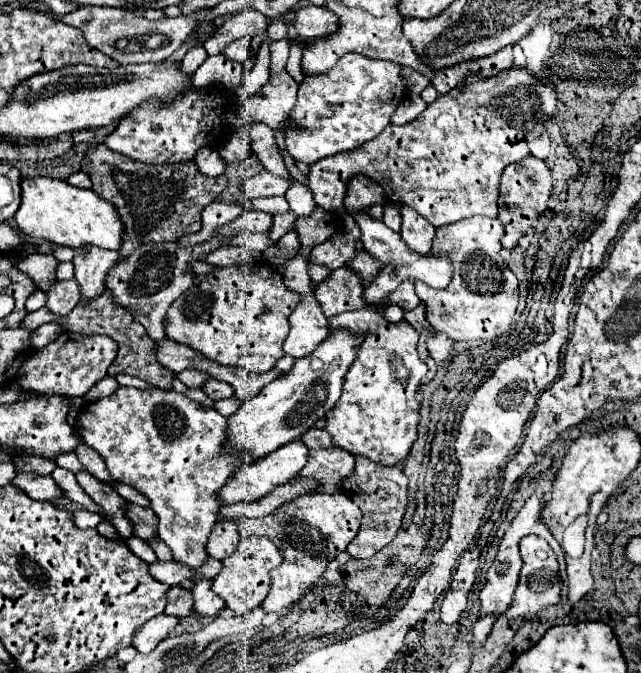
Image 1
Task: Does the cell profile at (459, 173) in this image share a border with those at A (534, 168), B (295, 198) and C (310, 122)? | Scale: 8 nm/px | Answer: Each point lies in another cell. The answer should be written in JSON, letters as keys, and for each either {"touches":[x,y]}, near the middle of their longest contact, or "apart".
{"A":{"touches":[500,180]},"B":{"touches":[312,195]},"C":{"touches":[351,149]}}

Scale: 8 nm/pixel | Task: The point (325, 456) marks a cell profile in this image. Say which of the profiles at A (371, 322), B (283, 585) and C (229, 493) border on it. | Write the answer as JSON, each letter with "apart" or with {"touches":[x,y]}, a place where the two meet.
{"A":{"touches":[345,449]},"B":{"touches":[327,493]},"C":{"touches":[304,464]}}

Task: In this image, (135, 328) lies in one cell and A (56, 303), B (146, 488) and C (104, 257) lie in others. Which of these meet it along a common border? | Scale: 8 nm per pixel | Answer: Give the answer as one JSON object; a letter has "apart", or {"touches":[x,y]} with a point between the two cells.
{"A":{"touches":[60,316]},"B":{"touches":[163,389]},"C":{"touches":[93,299]}}

